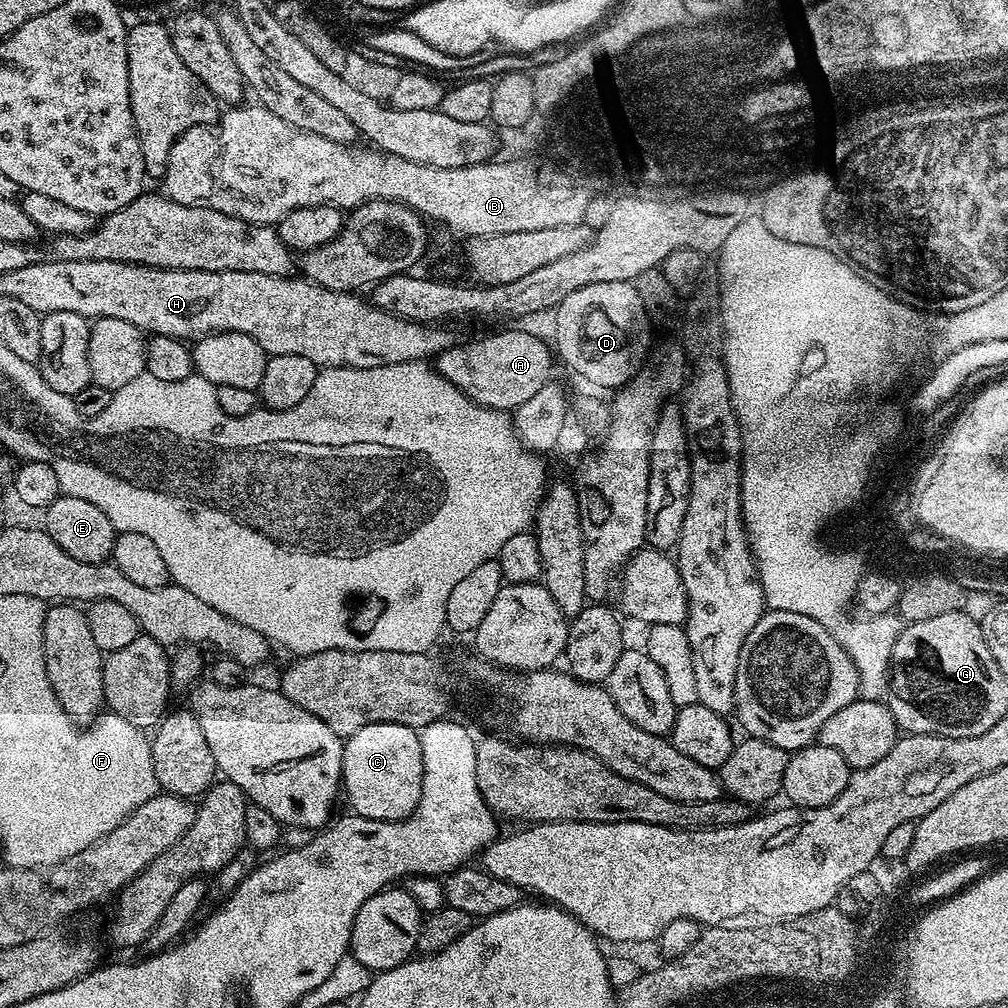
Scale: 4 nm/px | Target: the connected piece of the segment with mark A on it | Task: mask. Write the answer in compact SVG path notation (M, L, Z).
M508 328L505 332L472 340L469 344L453 344L435 357L434 367L442 374L442 378L449 380L476 404L511 413L533 394L538 394L544 384L549 383L551 360L554 358L549 345L547 348L534 333L523 332L520 328Z

